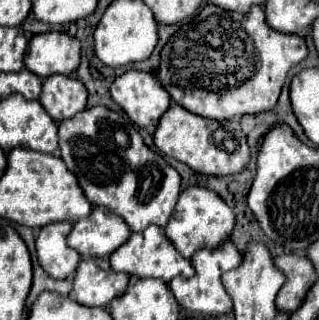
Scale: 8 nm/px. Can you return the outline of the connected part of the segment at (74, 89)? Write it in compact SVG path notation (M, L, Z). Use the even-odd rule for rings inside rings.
M55 74L43 82L39 102L55 122L61 122L87 106L87 90L75 76Z

